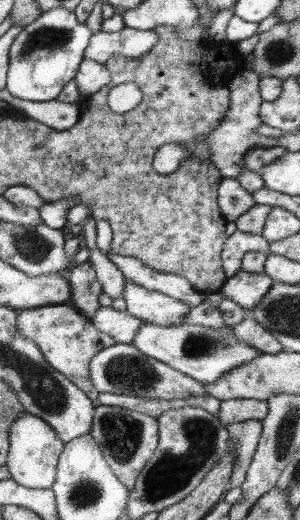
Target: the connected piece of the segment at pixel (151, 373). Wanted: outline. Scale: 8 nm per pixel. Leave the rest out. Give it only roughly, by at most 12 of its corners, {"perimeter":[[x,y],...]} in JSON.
{"perimeter":[[114,342],[91,359],[99,393],[187,400],[201,382]]}

